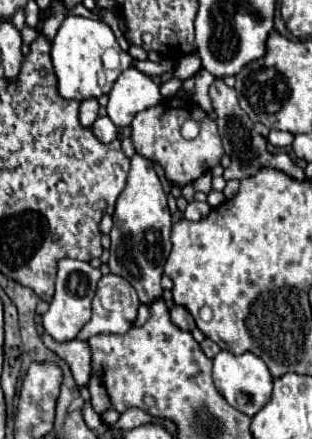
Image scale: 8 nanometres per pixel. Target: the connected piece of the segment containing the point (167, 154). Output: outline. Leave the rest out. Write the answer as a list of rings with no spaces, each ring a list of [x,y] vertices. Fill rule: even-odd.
[[[167,97],[157,107],[151,107],[149,111],[141,111],[133,123],[131,123],[131,141],[135,145],[135,151],[141,157],[153,159],[163,165],[165,175],[169,181],[177,185],[193,183],[197,177],[201,177],[205,171],[211,171],[215,165],[219,165],[223,157],[223,145],[221,137],[217,133],[217,123],[209,119],[209,115],[191,99],[181,97]],[[185,119],[193,119],[199,123],[201,131],[195,139],[185,139],[179,133],[179,127]]]

